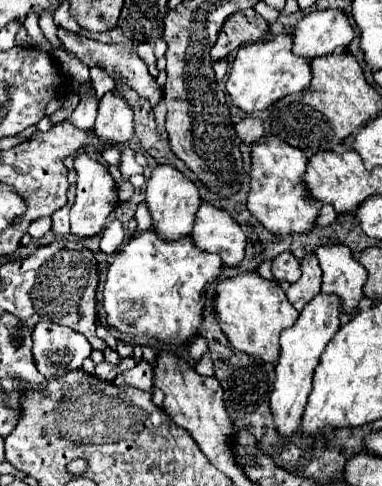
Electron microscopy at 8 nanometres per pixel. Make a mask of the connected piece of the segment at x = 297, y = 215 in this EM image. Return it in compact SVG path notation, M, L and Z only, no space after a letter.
M265 134L251 146L251 190L247 196L247 208L251 214L273 234L285 236L293 232L307 232L323 206L321 200L309 196L303 174L307 156L301 148L289 146L277 134Z

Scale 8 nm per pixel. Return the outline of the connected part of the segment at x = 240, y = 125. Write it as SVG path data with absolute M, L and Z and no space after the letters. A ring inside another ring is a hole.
M253 116L241 118L241 120L235 124L235 130L237 130L237 134L241 136L241 140L243 140L245 144L253 144L255 140L259 140L259 138L263 136L261 120L259 120L259 118L253 118Z

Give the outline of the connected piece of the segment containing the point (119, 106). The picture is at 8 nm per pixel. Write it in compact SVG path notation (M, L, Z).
M109 90L99 104L95 132L103 142L125 144L133 138L133 108L119 90Z

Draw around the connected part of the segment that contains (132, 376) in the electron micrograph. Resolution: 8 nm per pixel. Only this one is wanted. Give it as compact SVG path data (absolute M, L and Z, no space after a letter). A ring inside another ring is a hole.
M139 360L139 364L127 372L123 372L121 376L117 376L113 382L117 386L123 386L123 384L131 384L135 388L141 388L141 390L151 390L153 388L153 374L151 374L151 364L147 360Z

